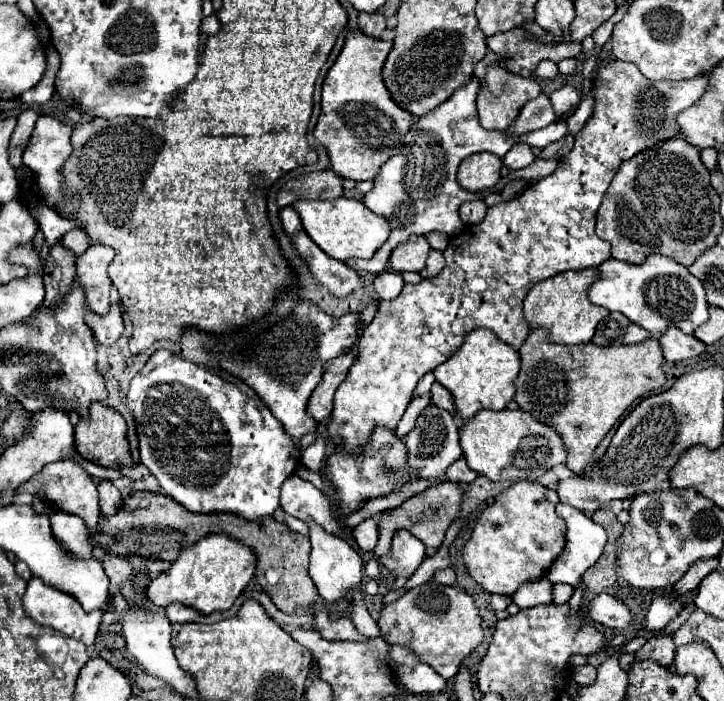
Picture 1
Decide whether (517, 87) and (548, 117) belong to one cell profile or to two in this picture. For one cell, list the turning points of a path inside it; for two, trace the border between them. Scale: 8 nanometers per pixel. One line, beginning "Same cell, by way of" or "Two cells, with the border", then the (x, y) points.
Two cells, with the border (505, 133), (509, 125), (514, 121), (514, 118), (518, 116), (522, 106), (542, 93)

